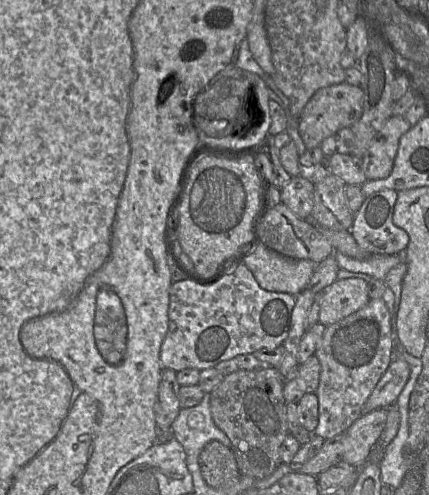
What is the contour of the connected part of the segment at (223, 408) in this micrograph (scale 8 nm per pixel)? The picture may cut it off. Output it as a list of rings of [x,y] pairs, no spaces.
[[[277,367],[238,369],[224,376],[210,392],[213,422],[229,438],[241,476],[265,479],[282,463],[280,447],[289,434],[284,397],[286,381]]]

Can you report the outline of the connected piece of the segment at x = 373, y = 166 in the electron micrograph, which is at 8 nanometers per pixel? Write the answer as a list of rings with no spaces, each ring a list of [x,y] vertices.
[[[392,115],[371,141],[361,159],[367,180],[387,178],[392,172],[400,138],[411,128],[405,116]]]

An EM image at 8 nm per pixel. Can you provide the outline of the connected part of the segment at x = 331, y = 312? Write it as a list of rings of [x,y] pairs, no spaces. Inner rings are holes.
[[[337,279],[321,293],[319,322],[324,326],[334,324],[364,307],[368,301],[366,281]]]

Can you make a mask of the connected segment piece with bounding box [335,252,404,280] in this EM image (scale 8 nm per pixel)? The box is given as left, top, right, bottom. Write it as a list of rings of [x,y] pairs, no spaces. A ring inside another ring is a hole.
[[[335,252],[335,258],[341,270],[367,274],[372,278],[384,280],[388,272],[403,261],[403,254],[370,255],[363,259],[354,259]]]

